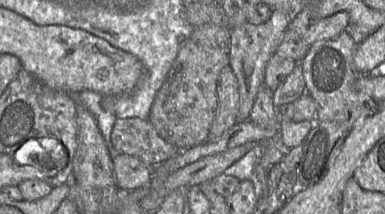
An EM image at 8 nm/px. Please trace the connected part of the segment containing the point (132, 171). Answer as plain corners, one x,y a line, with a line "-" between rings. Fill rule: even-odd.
114,154
113,167
117,186
123,192
147,186
153,173
153,168
138,157
126,154

